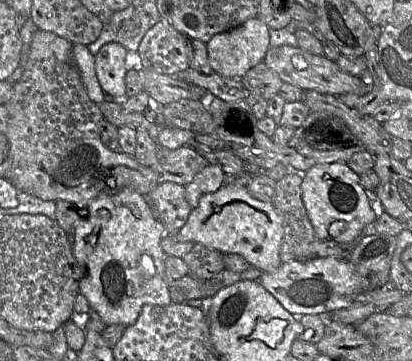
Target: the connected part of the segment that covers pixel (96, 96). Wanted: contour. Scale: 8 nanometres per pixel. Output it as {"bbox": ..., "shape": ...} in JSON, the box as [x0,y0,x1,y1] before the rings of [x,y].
{"bbox":[72,43,116,104],"shape":[[[81,43],[73,44],[72,60],[81,75],[88,96],[93,102],[97,104],[103,101],[116,102],[102,89],[96,74],[95,55],[89,51],[88,46]]]}

